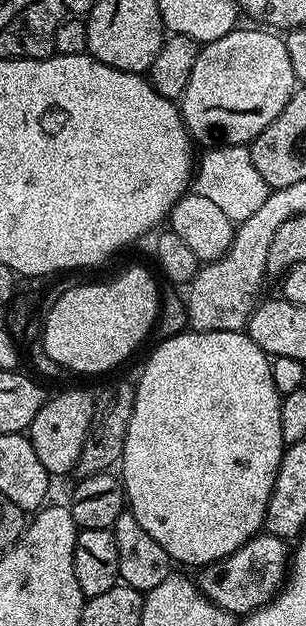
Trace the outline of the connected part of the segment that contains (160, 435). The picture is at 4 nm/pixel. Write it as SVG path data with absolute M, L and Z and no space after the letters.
M185 331L165 337L159 342L161 345L148 357L144 370L140 373L140 382L135 382L136 398L134 399L134 411L130 415L130 427L126 431L126 443L122 466L122 484L126 494L130 512L142 523L142 528L153 537L157 543L171 555L173 562L184 565L196 565L203 567L212 561L222 559L242 543L246 543L255 533L261 532L264 516L268 510L268 500L274 487L274 479L278 475L280 460L284 457L286 448L282 439L282 419L280 418L281 393L274 387L274 375L270 375L272 366L268 354L263 353L248 338L244 331Z

